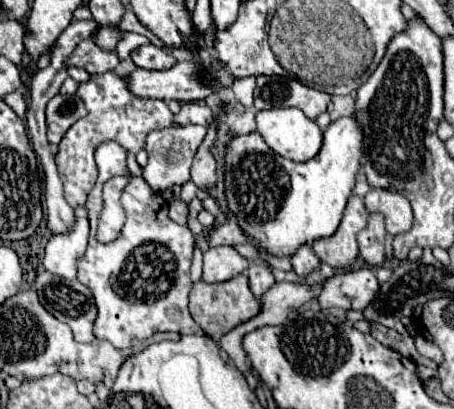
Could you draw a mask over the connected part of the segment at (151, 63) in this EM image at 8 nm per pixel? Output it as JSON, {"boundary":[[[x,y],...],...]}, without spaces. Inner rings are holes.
{"boundary":[[[147,45],[147,47],[139,47],[131,53],[131,59],[137,67],[141,69],[169,69],[177,63],[175,55],[167,49],[159,49],[155,45]]]}

